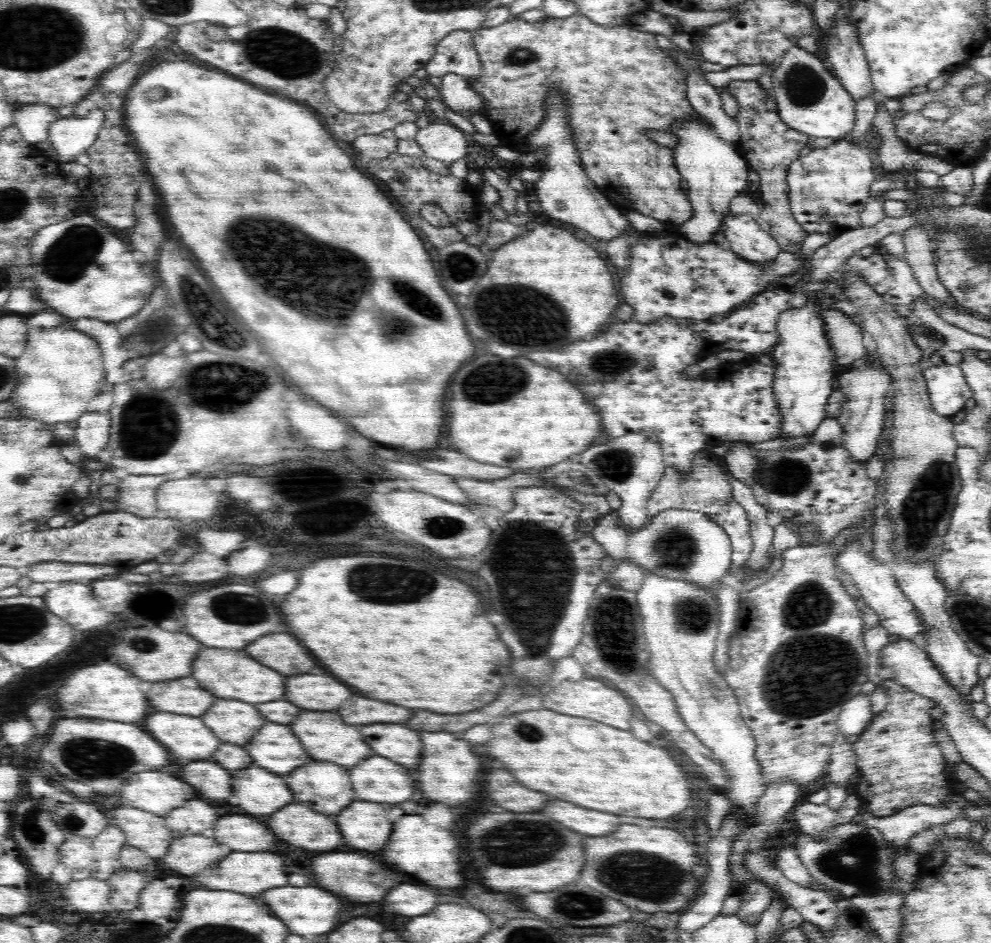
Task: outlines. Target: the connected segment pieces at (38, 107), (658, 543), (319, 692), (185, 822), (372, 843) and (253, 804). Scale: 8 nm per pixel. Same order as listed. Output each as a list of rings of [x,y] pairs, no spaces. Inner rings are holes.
[[[26,104],[16,109],[14,114],[14,124],[22,135],[22,138],[30,143],[37,145],[37,143],[49,140],[48,129],[49,126],[56,120],[59,120],[60,115],[58,108],[50,108],[45,104]]]
[[[668,508],[658,512],[656,516],[650,516],[644,526],[638,526],[634,530],[624,526],[618,517],[618,511],[611,510],[600,518],[592,532],[594,540],[616,561],[630,559],[642,565],[646,574],[682,579],[701,588],[714,590],[725,585],[726,574],[733,562],[730,537],[717,522],[712,522],[707,514],[697,510]]]
[[[300,674],[286,680],[284,698],[306,710],[336,710],[352,692],[326,674]]]
[[[188,800],[184,806],[170,810],[164,817],[166,826],[180,834],[202,834],[218,820],[216,810],[204,800]]]
[[[352,802],[342,810],[342,814],[336,814],[338,828],[342,836],[346,838],[348,846],[358,850],[380,850],[388,844],[388,838],[392,834],[392,822],[386,816],[386,806],[378,806],[376,802]]]
[[[260,766],[234,770],[232,784],[240,798],[240,806],[248,814],[274,814],[282,806],[294,802],[294,794],[286,786],[284,778],[270,774]]]

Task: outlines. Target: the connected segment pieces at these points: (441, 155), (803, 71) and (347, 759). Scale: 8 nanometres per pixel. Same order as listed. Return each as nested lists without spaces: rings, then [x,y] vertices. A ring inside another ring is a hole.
[[[436,119],[432,120],[426,128],[420,129],[415,134],[414,139],[419,148],[422,149],[424,156],[440,160],[446,166],[450,166],[452,162],[463,160],[468,153],[469,136],[448,121],[438,122]]]
[[[792,46],[775,63],[775,69],[771,74],[771,81],[773,84],[772,95],[777,103],[778,114],[786,123],[786,126],[790,126],[792,130],[807,134],[811,138],[833,138],[838,140],[848,137],[848,134],[854,128],[856,122],[856,102],[851,97],[851,94],[842,86],[838,78],[824,67],[822,60],[814,54],[814,50],[808,53],[805,49]]]
[[[302,712],[296,716],[296,720],[290,724],[294,734],[300,738],[304,750],[316,758],[316,760],[328,760],[336,762],[340,766],[356,766],[364,758],[372,756],[374,752],[370,746],[360,738],[360,732],[356,726],[348,726],[342,722],[342,718],[334,712]]]

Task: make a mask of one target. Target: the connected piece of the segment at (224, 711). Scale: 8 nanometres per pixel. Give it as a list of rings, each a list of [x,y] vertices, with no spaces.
[[[220,700],[200,716],[222,742],[246,744],[266,722],[256,706],[238,700]]]

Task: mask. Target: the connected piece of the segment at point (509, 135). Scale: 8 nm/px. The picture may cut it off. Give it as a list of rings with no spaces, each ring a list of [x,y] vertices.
[[[578,12],[568,18],[556,18],[556,17],[544,17],[536,22],[528,22],[522,19],[520,16],[510,19],[504,24],[493,27],[482,27],[473,31],[473,43],[476,51],[478,51],[478,58],[482,65],[482,74],[480,78],[471,81],[472,88],[476,93],[482,97],[483,114],[491,124],[493,128],[493,134],[499,140],[500,144],[518,150],[518,152],[526,152],[528,156],[537,160],[537,168],[540,169],[543,166],[543,160],[545,159],[545,150],[529,150],[527,148],[527,138],[538,127],[541,126],[545,117],[546,104],[545,98],[550,89],[558,89],[564,93],[564,103],[567,104],[568,109],[568,127],[570,127],[570,133],[572,133],[572,139],[574,139],[574,145],[578,149],[578,158],[580,158],[580,164],[586,169],[586,174],[590,177],[590,180],[599,188],[599,191],[606,195],[611,203],[613,203],[620,211],[636,211],[646,216],[655,218],[664,223],[671,224],[673,228],[677,228],[683,225],[686,220],[690,220],[693,216],[692,205],[687,197],[687,191],[680,187],[681,174],[678,172],[677,166],[674,162],[673,149],[663,147],[649,141],[644,135],[645,130],[660,130],[660,132],[669,131],[670,126],[680,121],[687,121],[688,119],[698,119],[698,121],[704,121],[711,126],[710,122],[707,122],[704,118],[701,118],[701,114],[698,114],[687,99],[687,81],[684,75],[681,75],[677,71],[677,63],[665,56],[664,51],[656,45],[655,34],[646,33],[632,29],[629,25],[620,26],[602,26],[592,22],[589,18],[586,18],[582,13]]]

